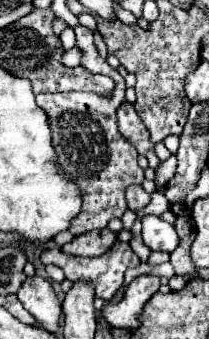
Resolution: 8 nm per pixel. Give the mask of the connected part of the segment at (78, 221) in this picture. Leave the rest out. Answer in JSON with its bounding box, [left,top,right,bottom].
[36,25,144,233]

